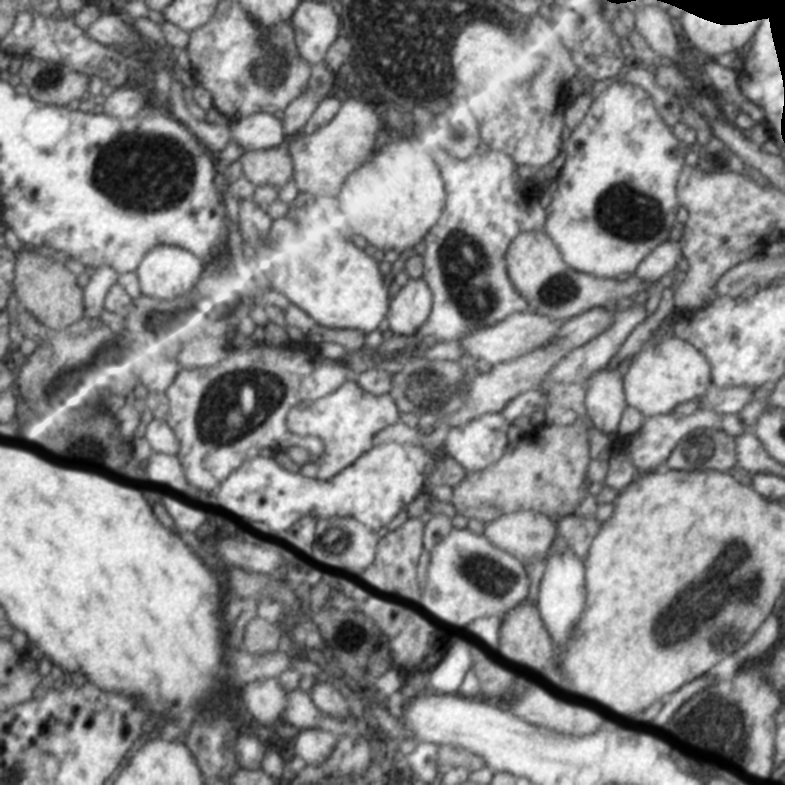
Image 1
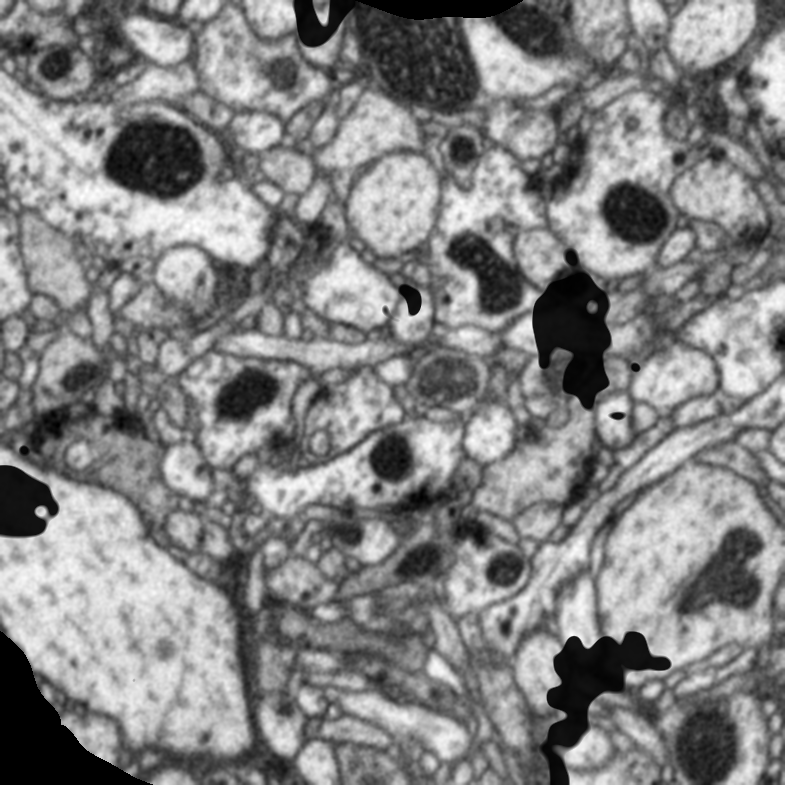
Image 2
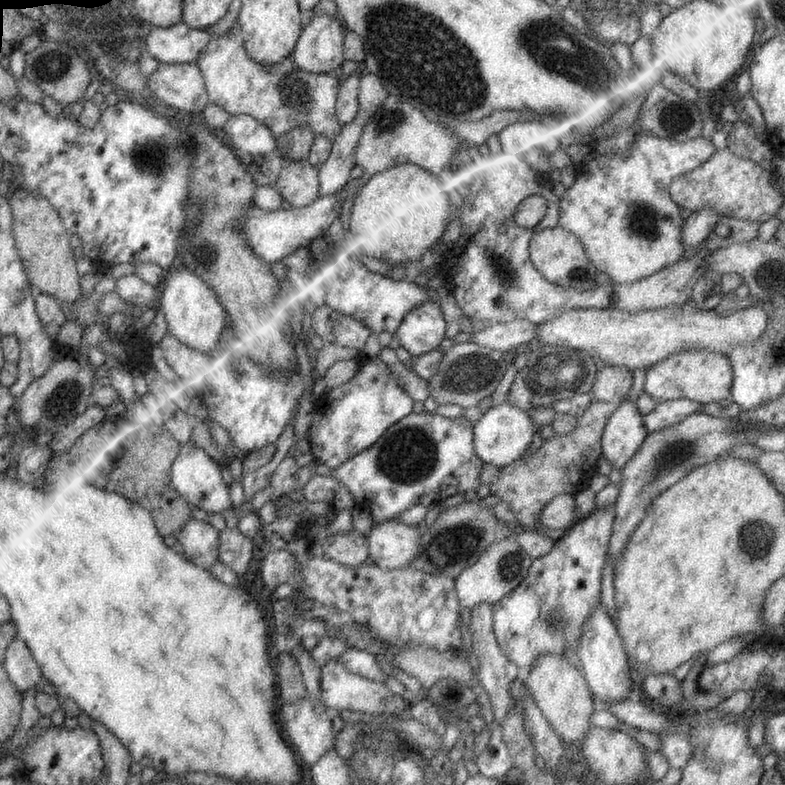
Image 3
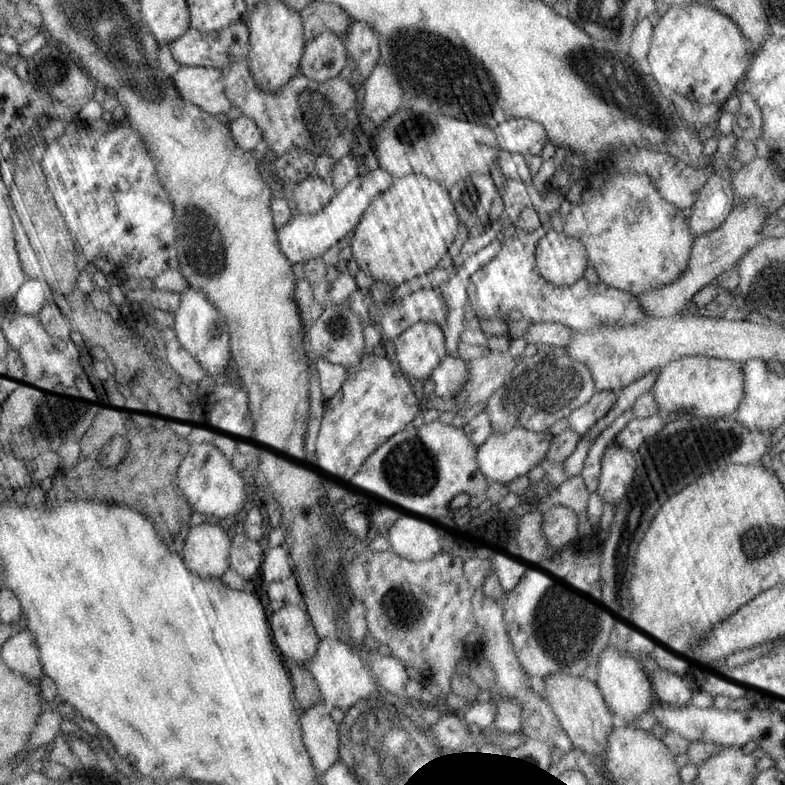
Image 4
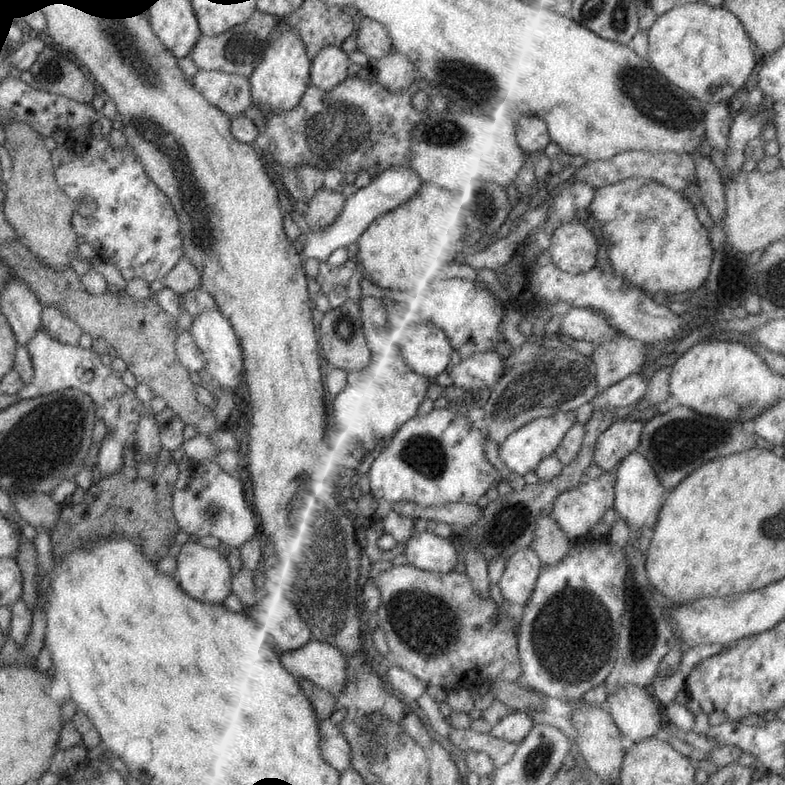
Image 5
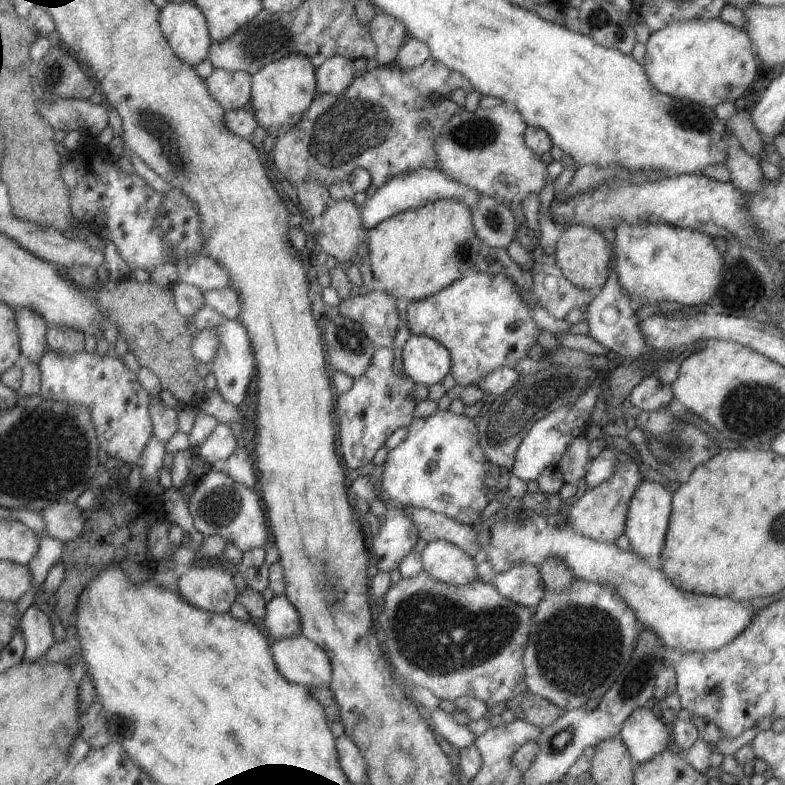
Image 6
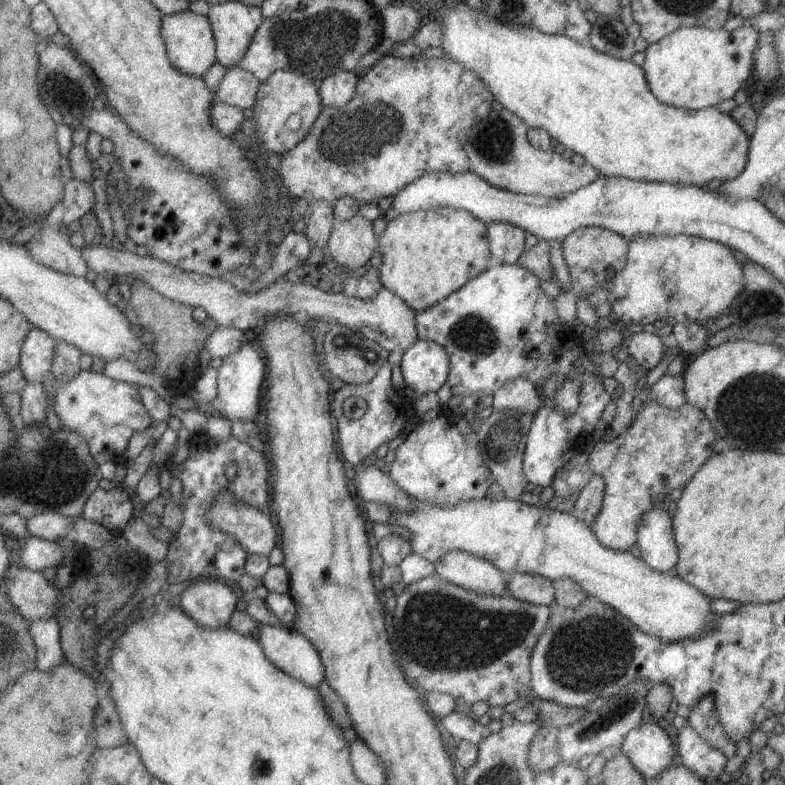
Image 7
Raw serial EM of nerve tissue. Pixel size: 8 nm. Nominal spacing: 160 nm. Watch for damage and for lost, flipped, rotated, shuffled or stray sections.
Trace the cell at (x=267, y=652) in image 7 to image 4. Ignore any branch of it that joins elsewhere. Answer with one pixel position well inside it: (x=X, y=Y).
(x=340, y=677)

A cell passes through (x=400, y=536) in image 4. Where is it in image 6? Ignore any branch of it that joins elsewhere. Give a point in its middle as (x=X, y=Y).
(x=442, y=561)

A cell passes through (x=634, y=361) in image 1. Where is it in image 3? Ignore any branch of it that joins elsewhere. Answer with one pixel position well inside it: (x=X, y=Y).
(x=705, y=376)

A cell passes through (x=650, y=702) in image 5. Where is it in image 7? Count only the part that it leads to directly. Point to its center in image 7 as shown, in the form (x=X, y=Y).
(x=647, y=747)

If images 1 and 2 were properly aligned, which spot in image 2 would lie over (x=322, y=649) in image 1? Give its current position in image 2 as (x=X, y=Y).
(x=314, y=662)

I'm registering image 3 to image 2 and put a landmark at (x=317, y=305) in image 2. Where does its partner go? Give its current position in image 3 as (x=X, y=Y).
(x=320, y=301)

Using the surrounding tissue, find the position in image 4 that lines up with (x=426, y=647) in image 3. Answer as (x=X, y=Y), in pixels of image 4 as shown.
(x=426, y=641)

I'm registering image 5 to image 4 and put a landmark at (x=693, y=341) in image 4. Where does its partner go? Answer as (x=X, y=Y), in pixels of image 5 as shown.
(x=697, y=333)

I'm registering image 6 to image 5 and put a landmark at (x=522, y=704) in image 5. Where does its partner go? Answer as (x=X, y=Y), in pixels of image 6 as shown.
(x=520, y=708)

